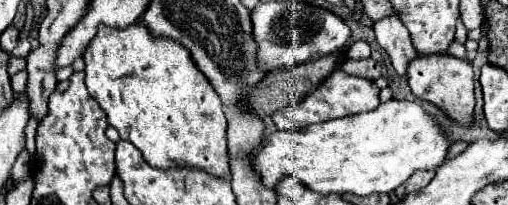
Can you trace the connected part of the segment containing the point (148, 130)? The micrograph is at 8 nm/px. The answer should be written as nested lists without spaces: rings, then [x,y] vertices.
[[[134,23],[126,29],[114,29],[100,25],[96,37],[84,51],[86,63],[86,85],[88,93],[100,103],[108,115],[108,123],[116,127],[120,139],[128,139],[138,147],[148,165],[168,169],[172,165],[180,167],[200,167],[216,177],[226,177],[228,169],[228,149],[226,149],[226,117],[222,111],[222,101],[214,93],[210,81],[196,69],[190,53],[168,41],[168,37],[152,37],[144,25]]]

